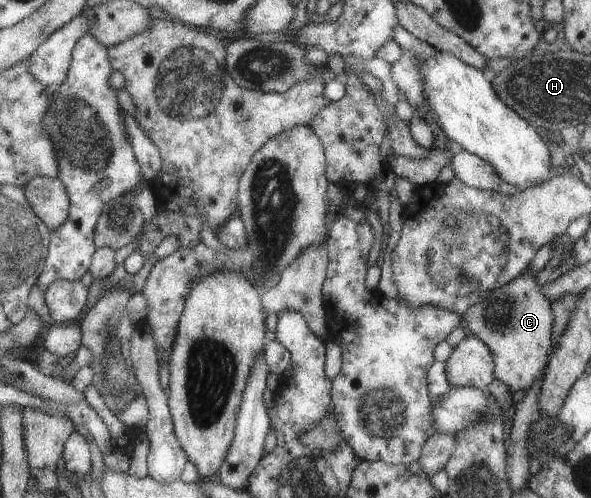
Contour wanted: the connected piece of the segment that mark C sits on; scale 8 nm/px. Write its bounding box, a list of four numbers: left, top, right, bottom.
[463,275,552,395]

